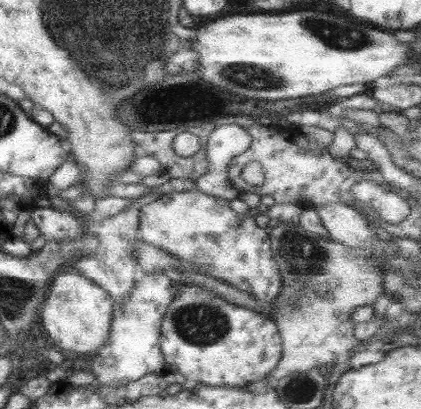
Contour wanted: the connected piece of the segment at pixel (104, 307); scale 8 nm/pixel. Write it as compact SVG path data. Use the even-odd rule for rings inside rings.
M66 264L50 280L40 307L40 325L48 336L48 343L63 352L88 356L92 350L101 348L110 333L112 301L101 287L82 277L72 266Z

